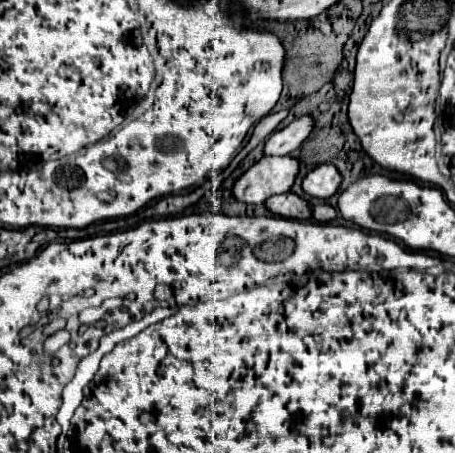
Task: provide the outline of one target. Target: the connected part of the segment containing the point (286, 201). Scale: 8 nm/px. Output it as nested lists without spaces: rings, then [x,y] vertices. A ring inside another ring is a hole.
[[[292,192],[272,196],[270,200],[264,202],[264,206],[266,206],[272,214],[282,216],[282,218],[292,218],[292,220],[310,220],[310,218],[312,218],[310,206],[308,206],[300,196],[296,196],[296,194],[292,194]]]

